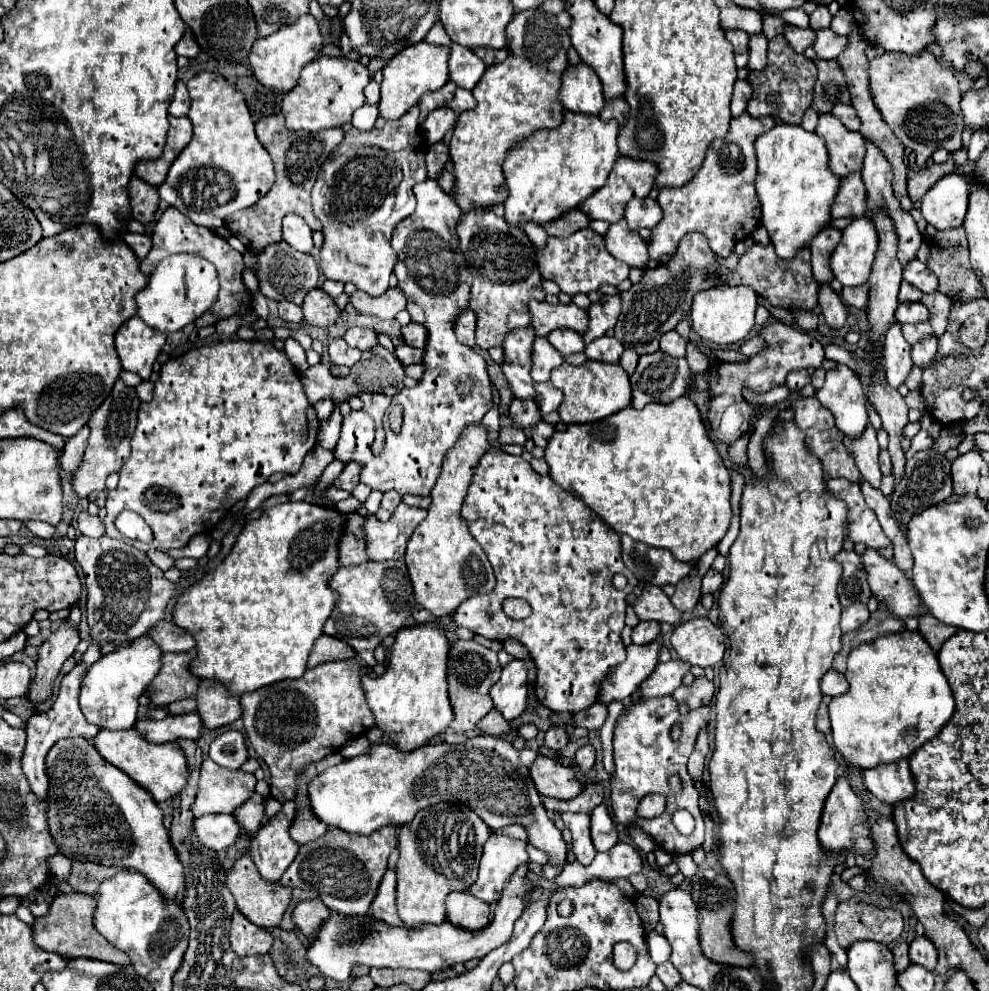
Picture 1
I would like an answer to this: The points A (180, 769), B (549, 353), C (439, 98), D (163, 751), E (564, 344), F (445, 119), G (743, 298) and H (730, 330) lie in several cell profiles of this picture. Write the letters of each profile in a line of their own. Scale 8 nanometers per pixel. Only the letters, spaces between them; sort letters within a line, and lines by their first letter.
A D
B
C
E
F
G H

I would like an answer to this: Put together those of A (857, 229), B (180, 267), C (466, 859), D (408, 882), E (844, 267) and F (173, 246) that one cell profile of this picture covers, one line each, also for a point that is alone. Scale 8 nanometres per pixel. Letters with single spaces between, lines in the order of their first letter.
A E
B
C D
F

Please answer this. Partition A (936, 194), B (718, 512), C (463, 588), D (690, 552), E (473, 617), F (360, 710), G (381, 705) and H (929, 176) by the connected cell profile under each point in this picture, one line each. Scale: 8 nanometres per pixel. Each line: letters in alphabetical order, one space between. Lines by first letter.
A
B D
C
E
F
G
H

